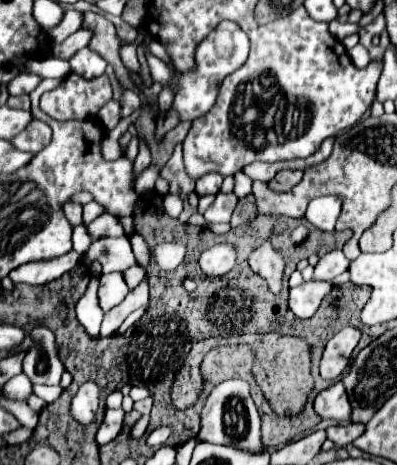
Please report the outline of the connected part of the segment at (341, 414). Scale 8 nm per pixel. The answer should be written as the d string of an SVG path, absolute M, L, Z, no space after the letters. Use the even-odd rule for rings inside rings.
M341 380L335 382L331 388L317 394L315 412L321 418L331 418L337 422L349 422L351 420L351 402L349 402L349 396L347 396Z

